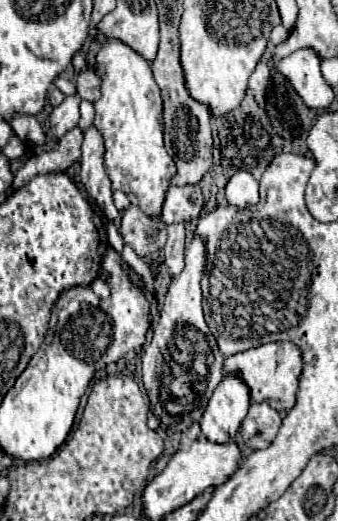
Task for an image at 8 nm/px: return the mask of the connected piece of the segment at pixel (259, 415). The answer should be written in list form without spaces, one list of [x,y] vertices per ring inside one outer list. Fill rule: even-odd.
[[[252,403],[242,423],[244,443],[252,449],[264,449],[276,437],[280,423],[280,413],[268,403]]]

